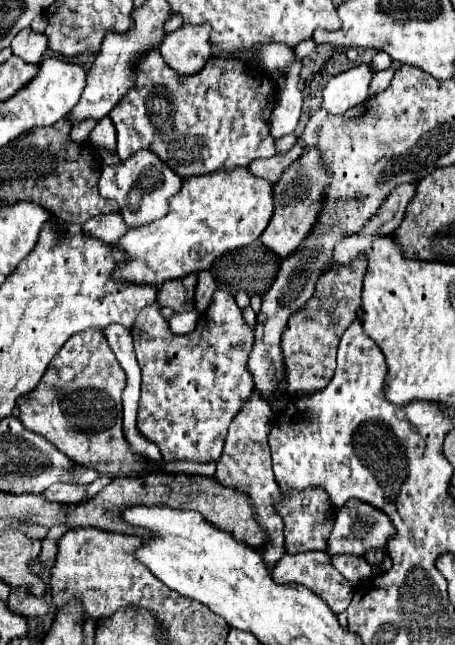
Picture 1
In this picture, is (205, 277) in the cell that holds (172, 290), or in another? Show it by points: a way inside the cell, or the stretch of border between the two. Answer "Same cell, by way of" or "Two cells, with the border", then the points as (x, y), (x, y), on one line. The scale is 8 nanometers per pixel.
Two cells, with the border (193, 310), (193, 297), (195, 294), (195, 287), (197, 284), (197, 274)

